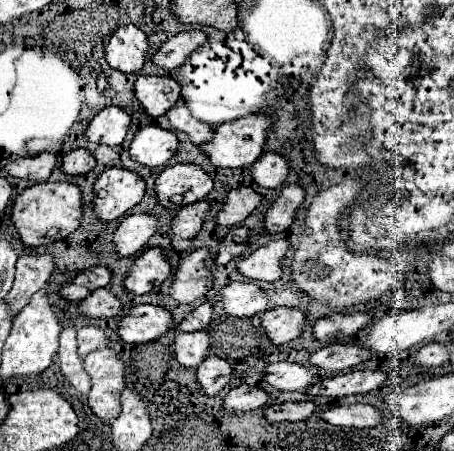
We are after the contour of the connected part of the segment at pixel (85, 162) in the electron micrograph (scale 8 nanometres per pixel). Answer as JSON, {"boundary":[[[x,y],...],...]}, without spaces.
{"boundary":[[[77,149],[63,157],[61,171],[67,175],[87,175],[93,167],[95,167],[95,157],[87,149]]]}

